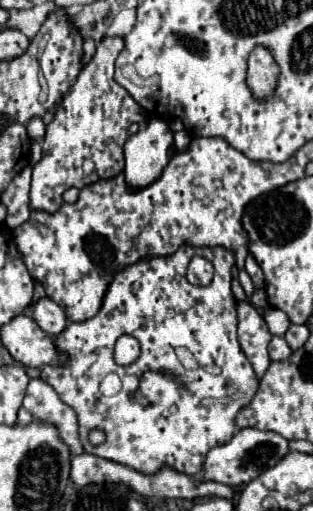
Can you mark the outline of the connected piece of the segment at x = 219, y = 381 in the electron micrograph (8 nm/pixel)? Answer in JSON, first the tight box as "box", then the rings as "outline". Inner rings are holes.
{"box":[40,246,260,476],"outline":[[[182,246],[172,256],[140,260],[128,266],[124,272],[116,274],[104,296],[104,304],[94,318],[76,324],[72,322],[58,336],[56,348],[62,350],[68,360],[58,366],[44,366],[40,378],[54,386],[62,402],[72,406],[78,414],[84,452],[120,462],[138,470],[140,474],[156,474],[166,466],[186,476],[196,476],[202,470],[206,452],[232,440],[236,432],[236,414],[252,402],[260,386],[260,378],[254,374],[252,364],[244,356],[236,338],[238,312],[234,294],[230,290],[232,264],[232,252],[228,252],[226,248],[206,246]],[[196,254],[212,260],[214,264],[214,280],[208,286],[192,286],[186,280],[188,262]],[[122,334],[132,334],[142,346],[138,360],[128,366],[118,366],[112,358],[114,342]],[[178,346],[186,346],[196,356],[200,366],[220,366],[220,373],[186,370],[176,358],[174,350]],[[144,370],[164,370],[166,374],[176,376],[176,380],[180,380],[200,400],[208,398],[210,404],[198,404],[194,406],[194,412],[172,414],[168,426],[156,426],[156,422],[152,424],[146,420],[128,420],[128,410],[122,410],[122,406],[128,406],[132,398],[132,388]],[[110,372],[116,372],[122,378],[124,388],[112,398],[102,398],[98,386],[102,378]],[[230,384],[232,396],[228,396]],[[92,428],[100,428],[106,432],[104,444],[92,446],[88,442],[88,432]]]}

